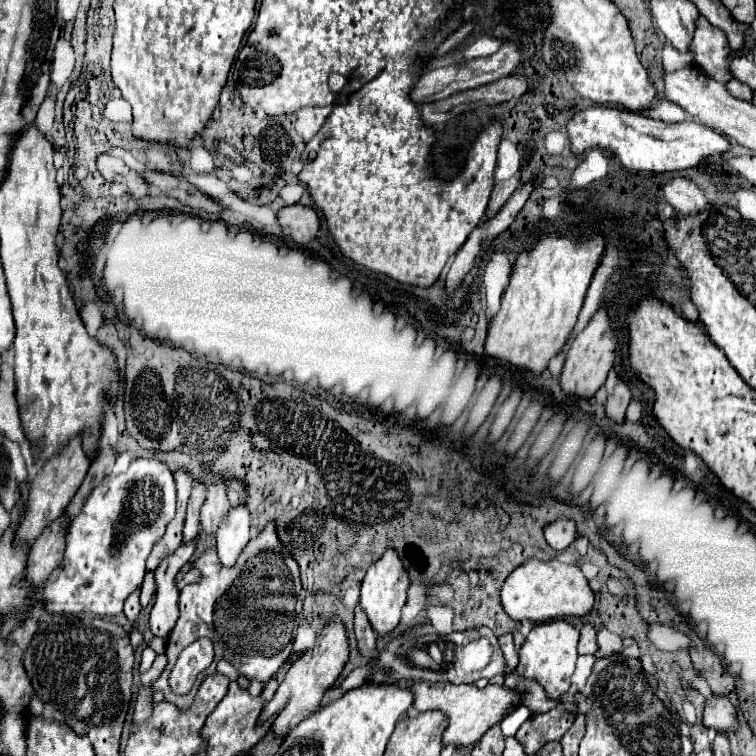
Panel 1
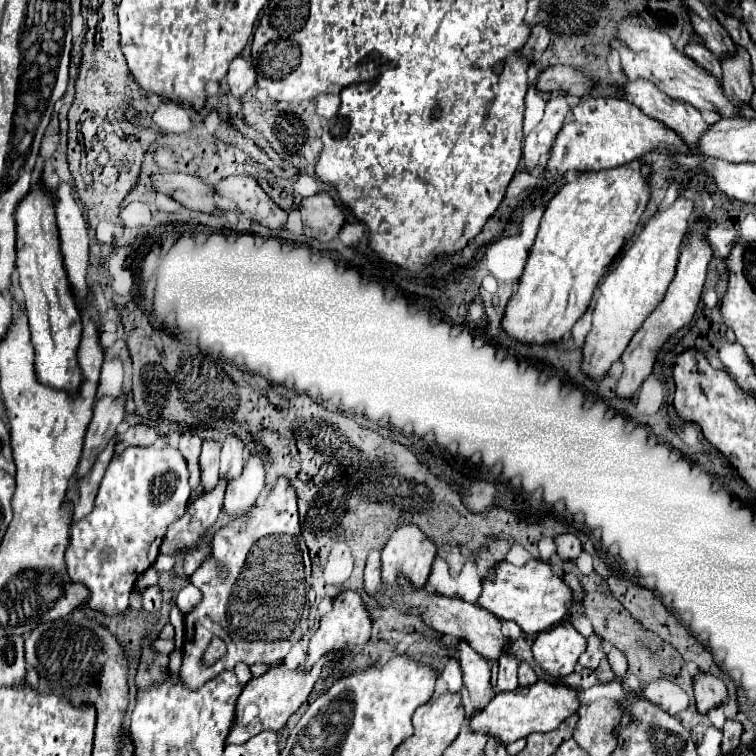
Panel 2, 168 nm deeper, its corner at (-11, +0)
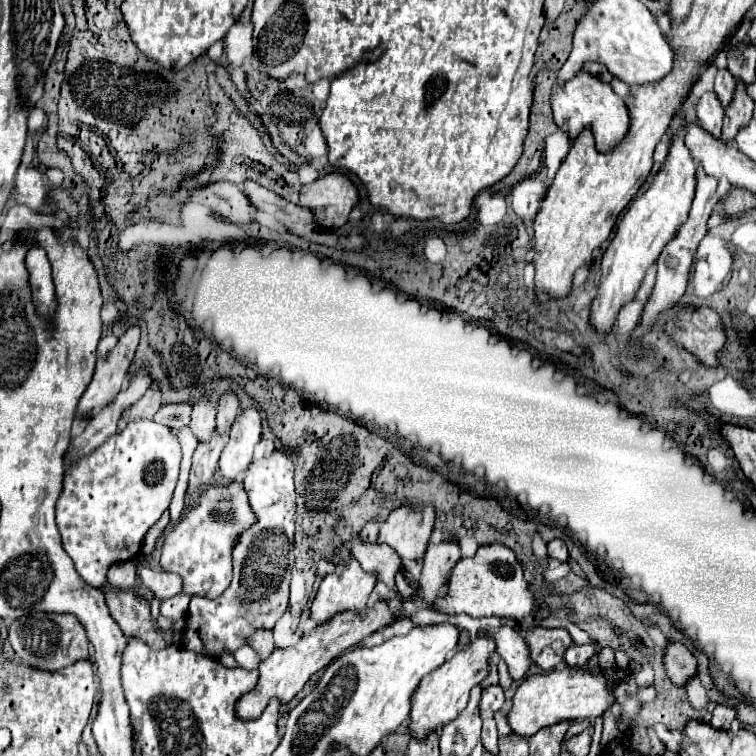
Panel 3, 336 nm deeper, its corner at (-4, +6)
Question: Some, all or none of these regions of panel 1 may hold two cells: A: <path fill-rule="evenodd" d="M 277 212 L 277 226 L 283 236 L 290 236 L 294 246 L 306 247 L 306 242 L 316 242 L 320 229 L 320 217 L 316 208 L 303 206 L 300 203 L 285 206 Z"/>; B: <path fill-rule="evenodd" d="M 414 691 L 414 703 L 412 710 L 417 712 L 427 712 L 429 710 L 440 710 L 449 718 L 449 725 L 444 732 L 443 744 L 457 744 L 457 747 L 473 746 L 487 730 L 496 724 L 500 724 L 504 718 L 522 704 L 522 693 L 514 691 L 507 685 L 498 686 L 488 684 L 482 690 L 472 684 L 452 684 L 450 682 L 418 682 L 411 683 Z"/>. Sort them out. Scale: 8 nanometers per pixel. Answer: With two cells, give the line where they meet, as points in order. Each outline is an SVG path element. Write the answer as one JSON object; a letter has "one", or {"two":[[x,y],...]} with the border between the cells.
{"A":"one","B":"one"}

